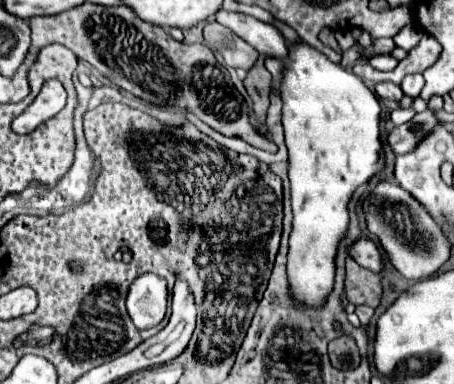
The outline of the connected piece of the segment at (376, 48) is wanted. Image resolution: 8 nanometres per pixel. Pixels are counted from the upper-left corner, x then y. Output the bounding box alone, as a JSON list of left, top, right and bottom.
[360,38,396,58]

